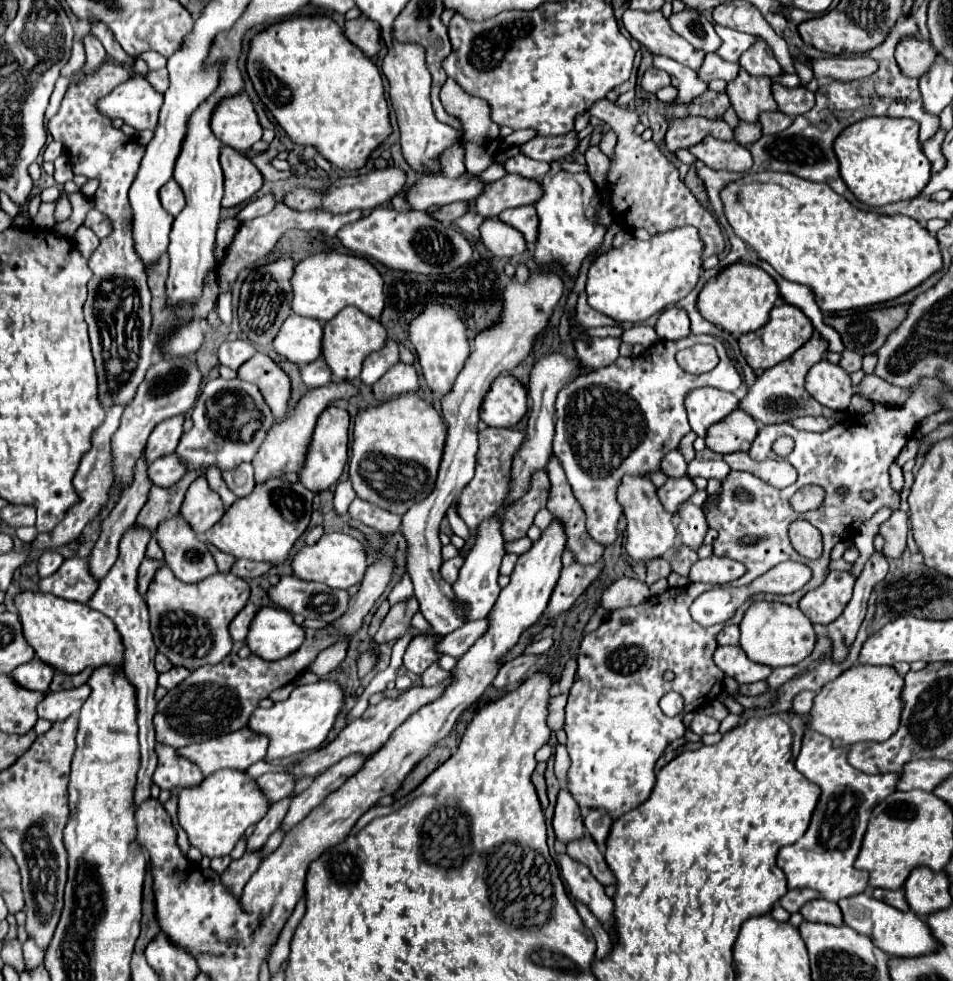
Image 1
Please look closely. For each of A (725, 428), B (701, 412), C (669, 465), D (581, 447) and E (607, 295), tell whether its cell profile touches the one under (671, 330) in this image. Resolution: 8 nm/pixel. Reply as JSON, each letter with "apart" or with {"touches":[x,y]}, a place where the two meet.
{"A":"apart","B":"apart","C":"apart","D":{"touches":[677,340]},"E":{"touches":[666,308]}}

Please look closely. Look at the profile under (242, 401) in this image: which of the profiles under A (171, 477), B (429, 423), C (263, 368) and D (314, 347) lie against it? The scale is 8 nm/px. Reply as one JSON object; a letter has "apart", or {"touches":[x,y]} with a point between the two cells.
{"A":{"touches":[183,459]},"B":"apart","C":{"touches":[261,395]},"D":"apart"}

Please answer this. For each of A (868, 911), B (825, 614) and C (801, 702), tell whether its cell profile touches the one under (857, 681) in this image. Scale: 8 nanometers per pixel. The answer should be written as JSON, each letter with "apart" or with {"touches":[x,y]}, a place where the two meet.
{"A":"apart","B":"apart","C":{"touches":[812,702]}}

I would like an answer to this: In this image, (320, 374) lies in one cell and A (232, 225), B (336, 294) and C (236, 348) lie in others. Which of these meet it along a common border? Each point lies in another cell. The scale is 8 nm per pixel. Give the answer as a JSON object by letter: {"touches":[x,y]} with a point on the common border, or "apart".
{"A":"apart","B":"apart","C":"apart"}

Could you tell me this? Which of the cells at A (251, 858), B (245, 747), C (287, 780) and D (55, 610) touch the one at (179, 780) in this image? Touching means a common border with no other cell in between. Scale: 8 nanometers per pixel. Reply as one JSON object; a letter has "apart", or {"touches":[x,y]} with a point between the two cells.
{"A":"apart","B":{"touches":[190,762]},"C":"apart","D":"apart"}

